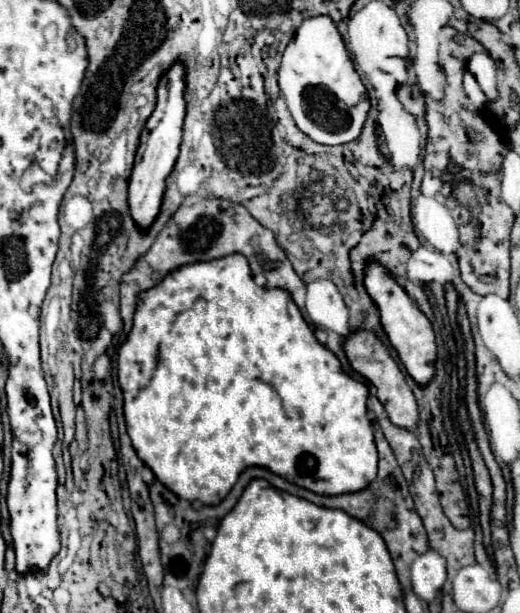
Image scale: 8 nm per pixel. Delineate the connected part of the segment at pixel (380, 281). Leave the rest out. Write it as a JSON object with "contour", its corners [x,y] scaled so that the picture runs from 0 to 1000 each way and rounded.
{"contour":[[[725,429],[706,432],[702,445],[702,468],[721,498],[733,507],[733,527],[737,537],[760,566],[771,592],[779,595],[783,608],[794,615],[794,622],[810,631],[817,631],[833,612],[837,612],[837,586],[840,586],[840,566],[837,566],[837,550],[829,537],[829,524],[810,511],[802,494],[787,488],[787,481],[775,475],[775,468],[748,449],[748,442]]]}

